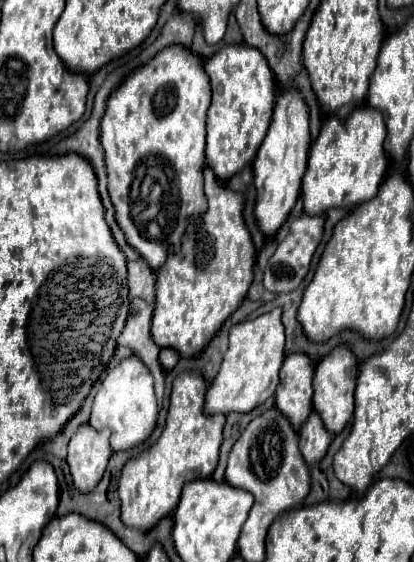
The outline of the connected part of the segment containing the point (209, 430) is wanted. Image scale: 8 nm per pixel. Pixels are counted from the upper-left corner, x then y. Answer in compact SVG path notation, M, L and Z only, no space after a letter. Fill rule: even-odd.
M186 371L172 383L170 409L166 427L158 441L142 455L130 459L118 479L118 495L122 503L122 521L128 527L142 531L152 529L162 517L174 513L180 491L186 483L196 479L208 479L218 463L218 451L222 445L222 429L226 415L206 415L204 397L208 383L200 371Z

